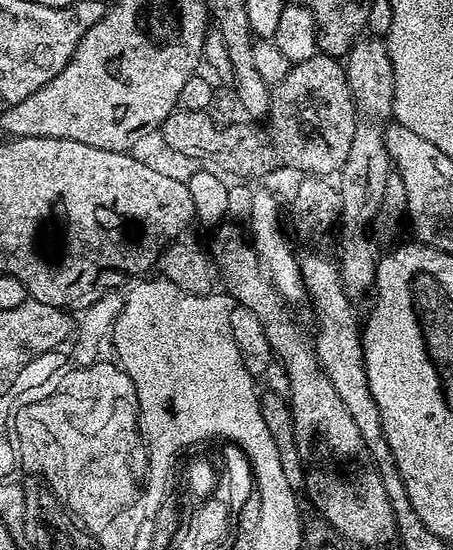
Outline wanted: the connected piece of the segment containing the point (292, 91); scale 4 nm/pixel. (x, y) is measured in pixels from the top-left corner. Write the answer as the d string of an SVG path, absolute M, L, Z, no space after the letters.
M317 52L316 56L311 57L310 59L295 62L295 64L291 66L288 74L286 74L286 76L276 85L271 86L270 92L272 98L270 99L270 107L268 108L268 116L266 118L268 129L263 129L263 127L260 126L263 124L253 123L248 119L236 121L233 125L216 126L216 121L211 117L213 115L211 112L186 111L185 109L177 107L177 109L171 113L162 124L160 124L158 132L162 139L166 141L167 147L170 147L171 150L178 151L179 154L186 155L197 163L203 163L205 166L211 167L221 174L229 175L228 173L233 173L233 175L236 176L233 178L236 179L252 179L248 177L260 177L263 173L270 172L275 165L285 165L288 169L297 169L297 174L300 175L332 175L339 171L346 163L346 155L350 155L350 143L354 143L354 131L358 124L358 110L355 101L352 100L352 92L348 86L348 75L345 66L341 64L337 58L328 57L322 52Z

